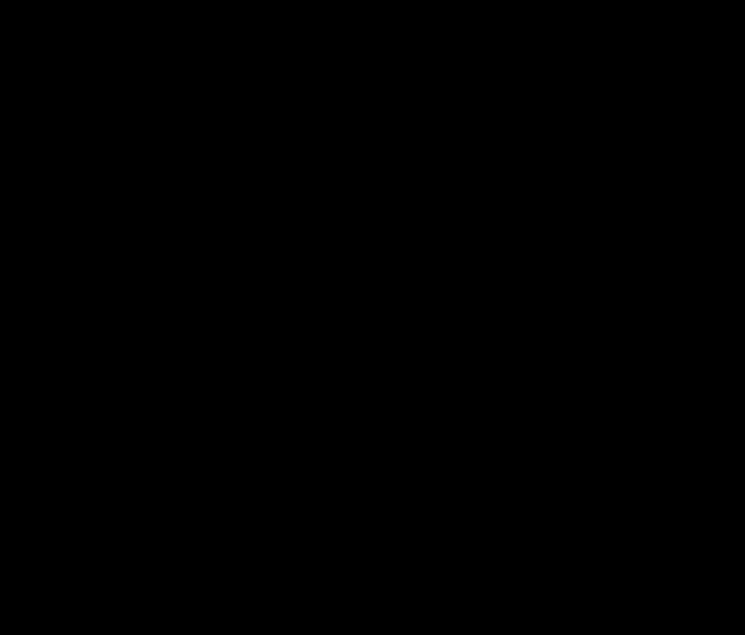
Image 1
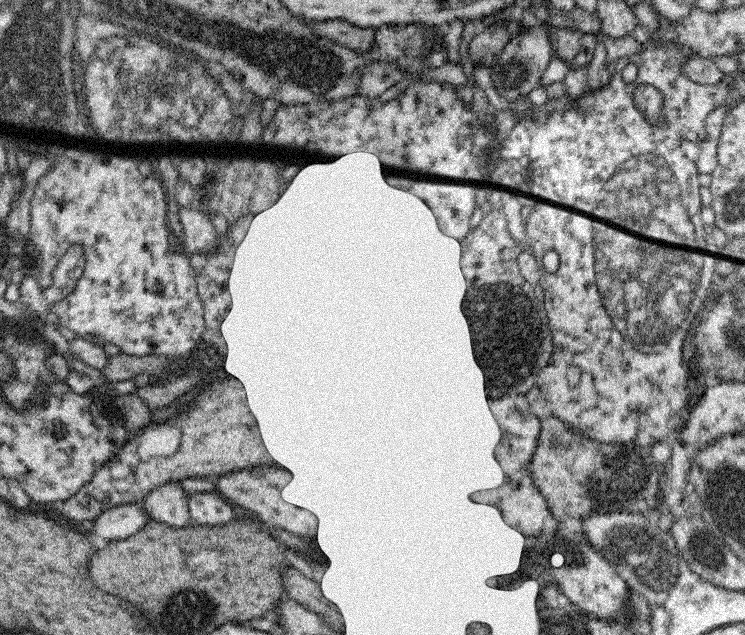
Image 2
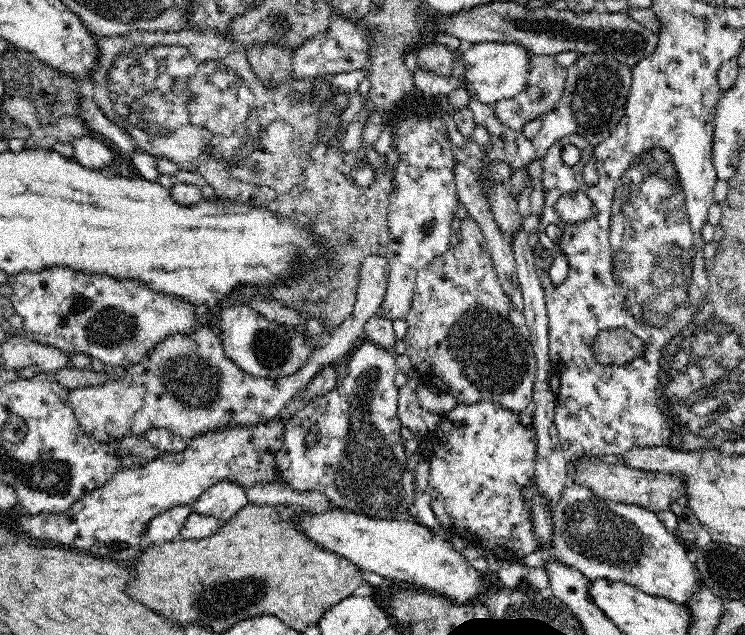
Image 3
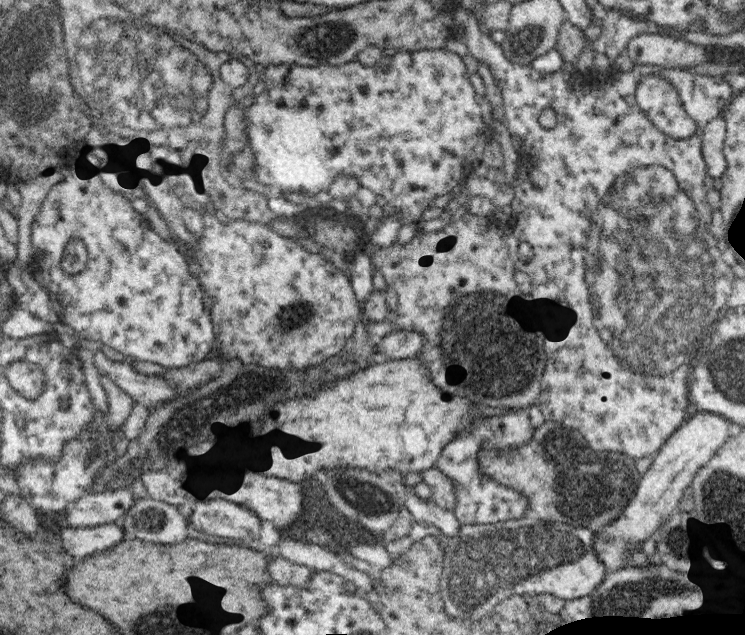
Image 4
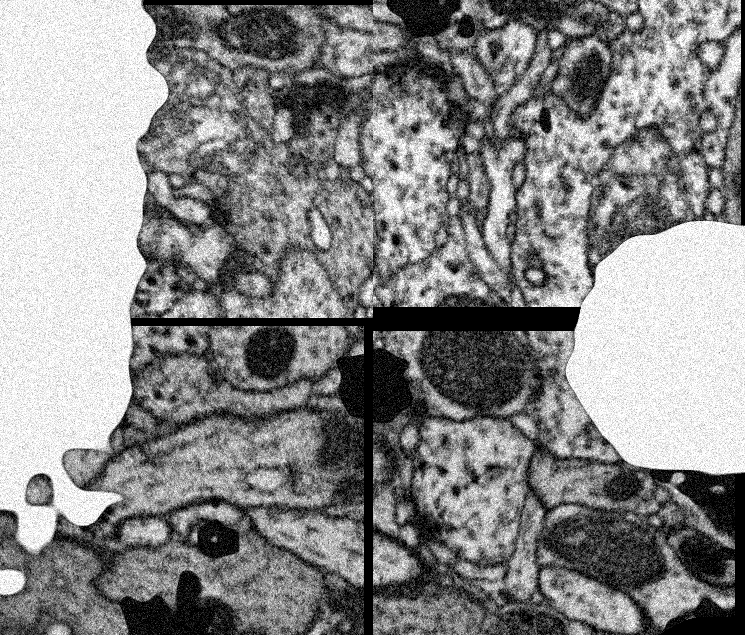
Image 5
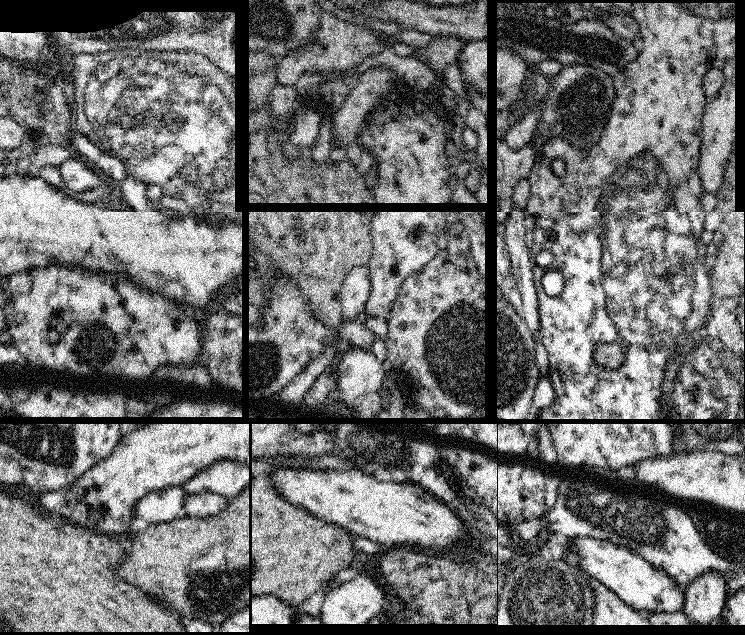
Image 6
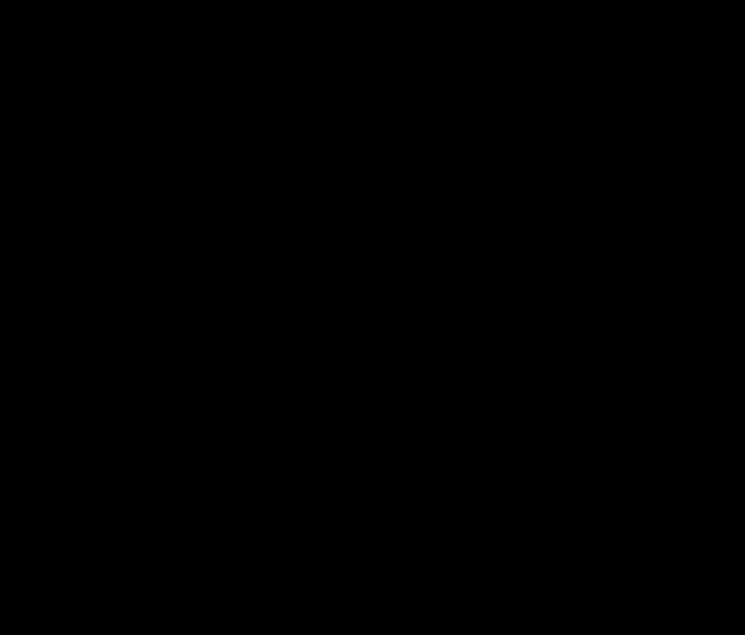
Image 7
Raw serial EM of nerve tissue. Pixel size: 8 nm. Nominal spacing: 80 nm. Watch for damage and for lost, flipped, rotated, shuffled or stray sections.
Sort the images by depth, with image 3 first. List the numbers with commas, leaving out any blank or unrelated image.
3, 6, 5, 2, 4

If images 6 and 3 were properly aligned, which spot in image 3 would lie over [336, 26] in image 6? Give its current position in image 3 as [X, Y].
[347, 29]

